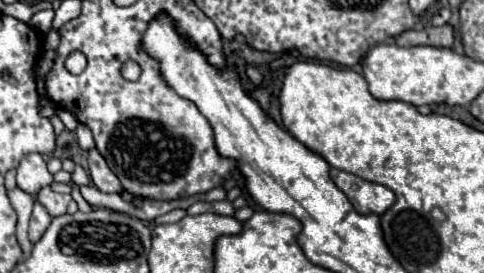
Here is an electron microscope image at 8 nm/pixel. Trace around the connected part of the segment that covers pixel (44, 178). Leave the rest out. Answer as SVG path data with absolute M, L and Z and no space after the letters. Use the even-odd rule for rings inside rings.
M29 153L17 167L17 187L37 197L39 189L53 183L53 175L47 171L47 163L39 153Z

